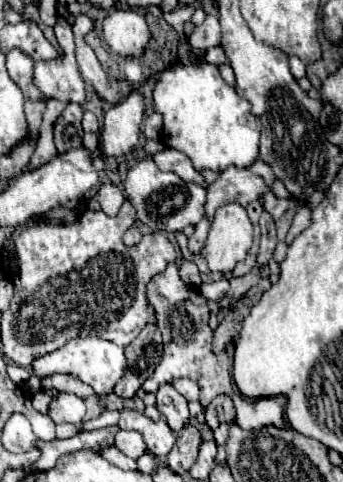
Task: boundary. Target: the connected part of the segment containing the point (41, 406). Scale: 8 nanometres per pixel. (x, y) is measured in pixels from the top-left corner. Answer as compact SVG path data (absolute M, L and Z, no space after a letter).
M41 390L41 392L37 392L37 394L33 394L33 408L35 410L39 410L41 414L47 414L49 412L49 404L51 404L51 400L53 400L53 396L51 394L47 394L45 390Z

